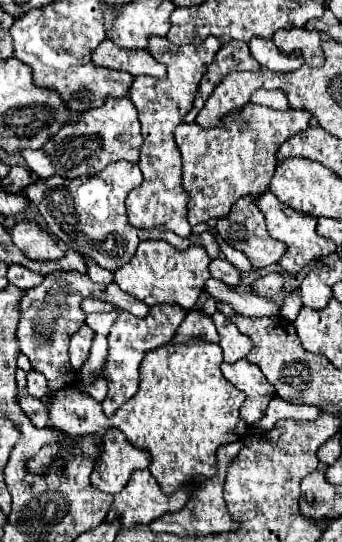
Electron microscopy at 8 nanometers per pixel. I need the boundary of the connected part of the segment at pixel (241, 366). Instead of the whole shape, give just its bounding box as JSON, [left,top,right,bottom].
[221,359,275,425]

